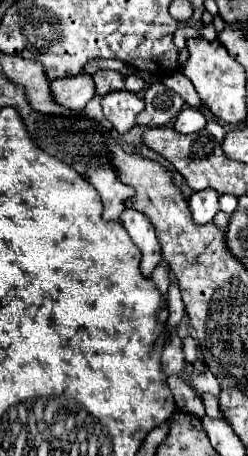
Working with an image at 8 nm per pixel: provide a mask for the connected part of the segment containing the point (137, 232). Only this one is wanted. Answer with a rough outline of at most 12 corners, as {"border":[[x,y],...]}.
{"border":[[125,208],[119,222],[139,246],[141,272],[151,276],[163,260],[149,218]]}

